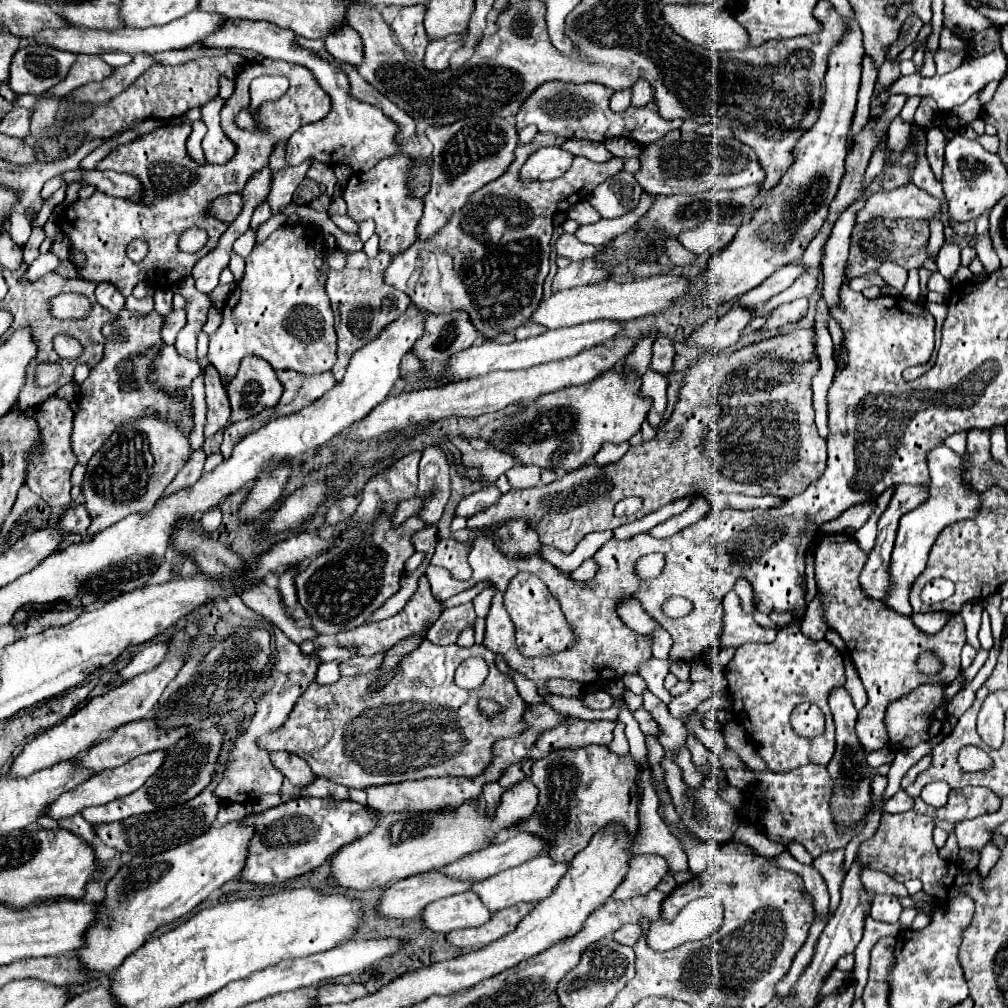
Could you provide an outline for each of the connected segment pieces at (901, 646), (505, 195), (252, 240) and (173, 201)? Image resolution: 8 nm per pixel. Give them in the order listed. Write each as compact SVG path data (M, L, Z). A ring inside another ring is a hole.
M825 534L820 540L818 548L816 548L816 582L818 582L818 590L824 592L824 616L828 620L828 626L836 632L840 632L840 636L844 638L849 655L854 660L856 672L868 692L868 704L860 710L858 720L856 720L856 736L864 748L864 752L874 752L880 750L888 744L888 728L884 724L884 716L886 716L886 706L896 700L896 696L902 696L906 692L910 692L912 688L920 686L920 684L952 684L956 680L956 676L960 674L960 652L966 644L966 628L960 614L950 617L947 624L938 632L938 634L926 634L924 630L920 630L912 618L904 618L900 614L896 614L890 606L886 604L872 604L872 600L868 600L860 588L860 572L864 568L864 564L868 562L868 552L864 552L856 540L850 540L850 535ZM922 650L934 650L942 660L944 660L944 672L940 672L940 676L924 676L922 672L918 672L916 668L916 656Z
M538 132L532 142L518 144L514 152L516 158L510 164L510 168L500 178L496 178L494 182L474 192L468 198L466 206L458 214L454 214L448 220L448 224L440 228L430 240L416 240L402 254L396 254L384 272L384 282L394 288L400 288L404 294L410 296L412 304L416 304L426 312L432 312L438 316L450 314L454 310L466 312L470 316L472 326L478 332L482 332L482 336L486 338L496 338L500 332L514 332L516 328L524 326L542 300L542 282L548 276L550 240L554 232L552 220L558 214L558 208L560 208L558 204L578 192L588 196L606 178L624 170L622 158L610 158L608 162L574 158L570 170L556 180L538 182L538 180L524 180L520 176L520 166L526 162L526 158L532 152L540 150L542 146L560 146L564 142L566 138L560 138L556 134Z
M248 230L248 232L244 232L244 234L234 242L234 252L236 252L238 256L246 258L248 252L252 252L254 246L256 246L256 234L254 234L254 230Z
M264 60L264 64L246 64L242 68L236 78L236 90L224 102L224 108L220 112L222 130L236 144L236 156L230 162L222 166L194 162L186 152L186 140L192 131L190 122L180 126L162 126L140 140L118 146L110 156L100 160L96 168L136 176L142 184L144 198L142 202L132 202L126 198L108 196L104 192L94 192L94 196L90 196L88 200L76 200L62 212L60 230L70 238L70 250L84 254L84 262L76 266L78 276L94 284L110 282L124 296L130 296L138 282L154 284L156 280L158 286L176 286L190 276L196 260L200 260L200 256L206 256L216 246L216 240L222 236L224 228L228 228L228 224L208 218L208 208L214 198L228 192L242 192L246 180L268 162L268 156L280 140L288 140L304 124L322 120L326 112L330 112L328 94L320 88L320 84L316 84L314 76L308 74L304 66L288 64L284 60ZM262 74L286 76L290 80L290 88L282 98L264 102L260 110L252 114L260 128L250 132L236 126L234 116L248 110L248 86ZM194 226L208 232L208 242L202 250L188 254L178 248L178 240L184 230ZM138 238L148 242L148 254L144 260L134 262L126 256L126 248Z

